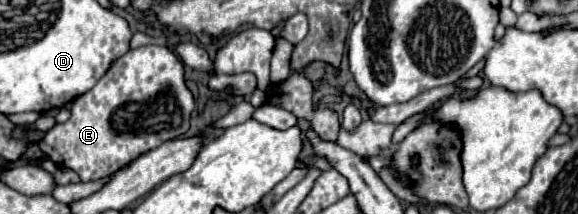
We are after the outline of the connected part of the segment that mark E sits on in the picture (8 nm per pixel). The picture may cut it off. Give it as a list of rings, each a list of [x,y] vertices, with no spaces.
[[[140,46],[120,56],[90,92],[78,96],[70,120],[48,130],[38,146],[56,166],[74,170],[82,182],[98,180],[162,142],[184,136],[192,110],[194,98],[184,84],[178,56],[166,46]]]

